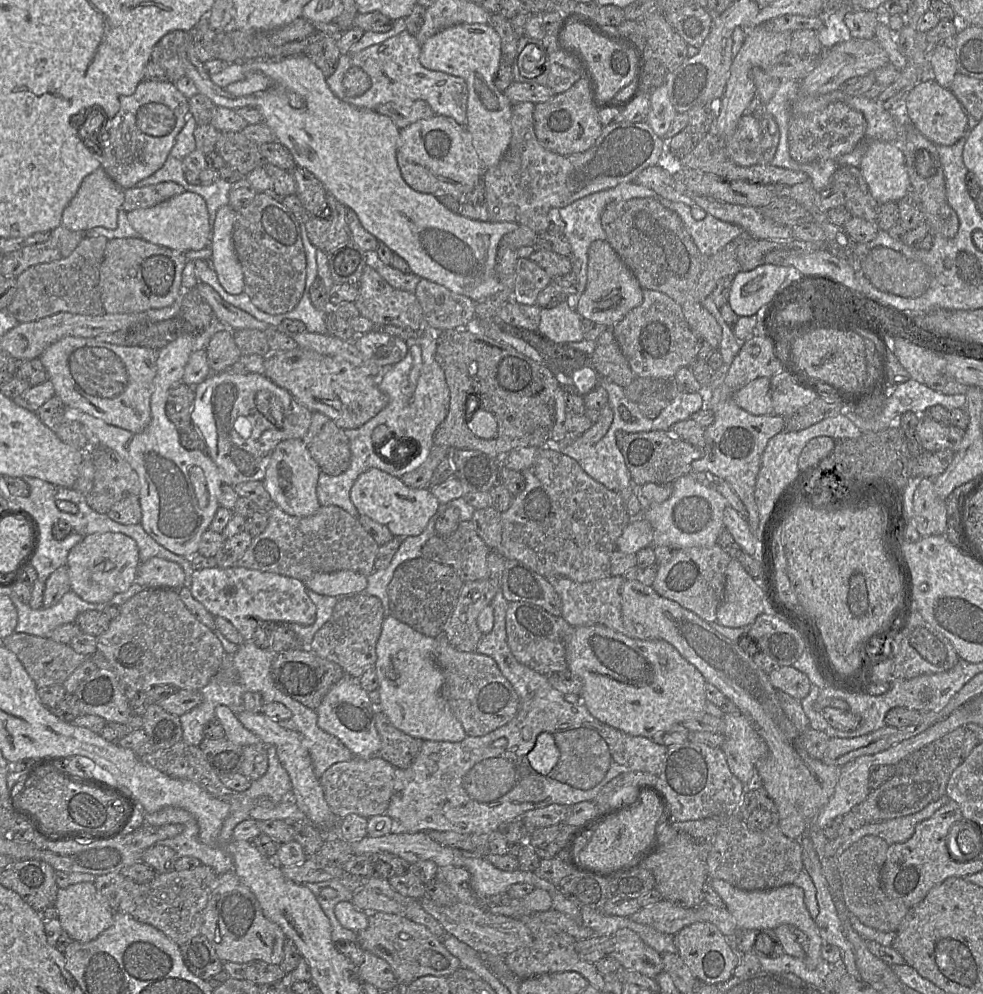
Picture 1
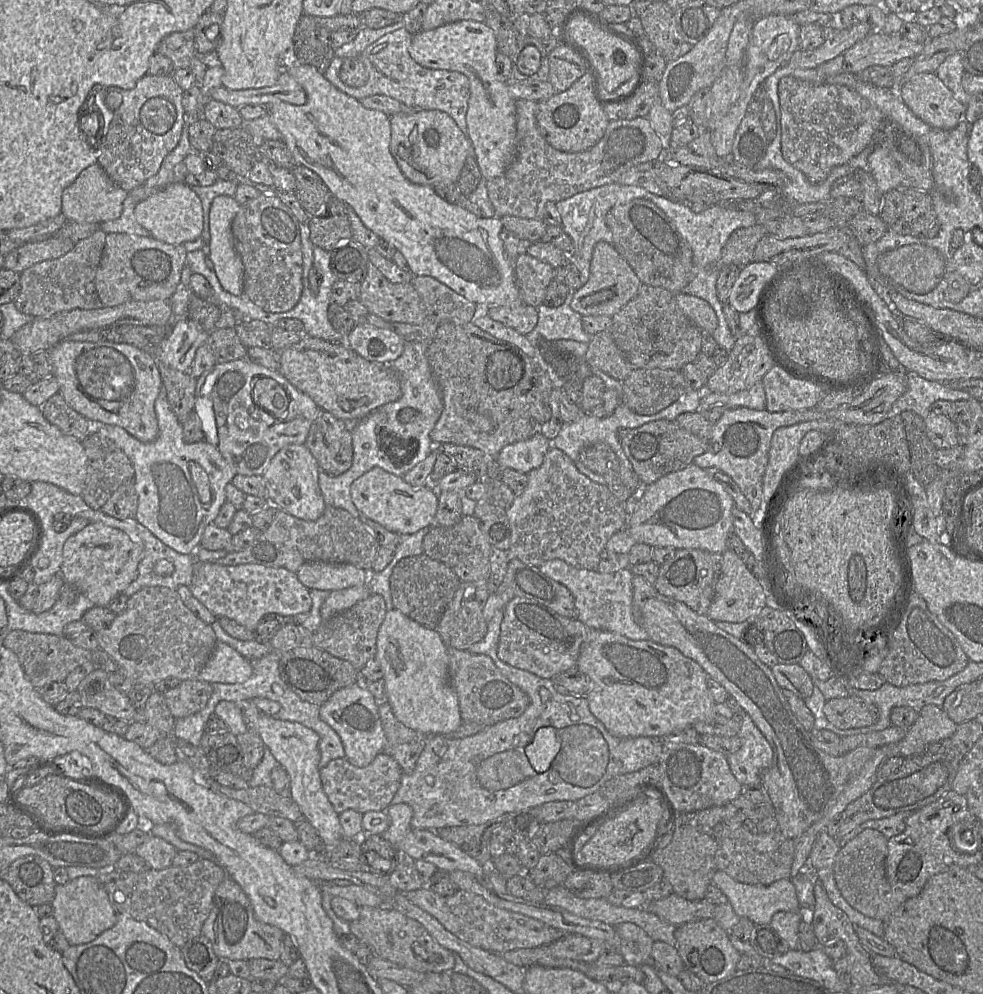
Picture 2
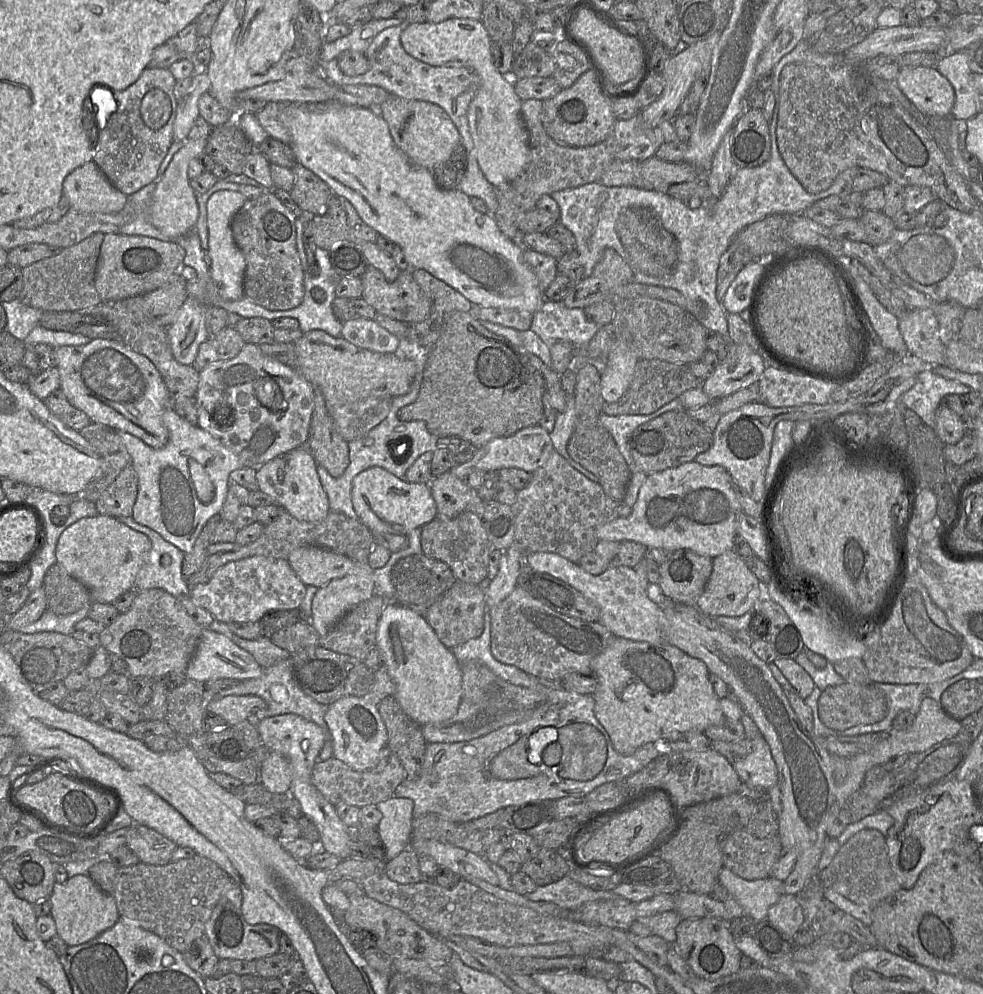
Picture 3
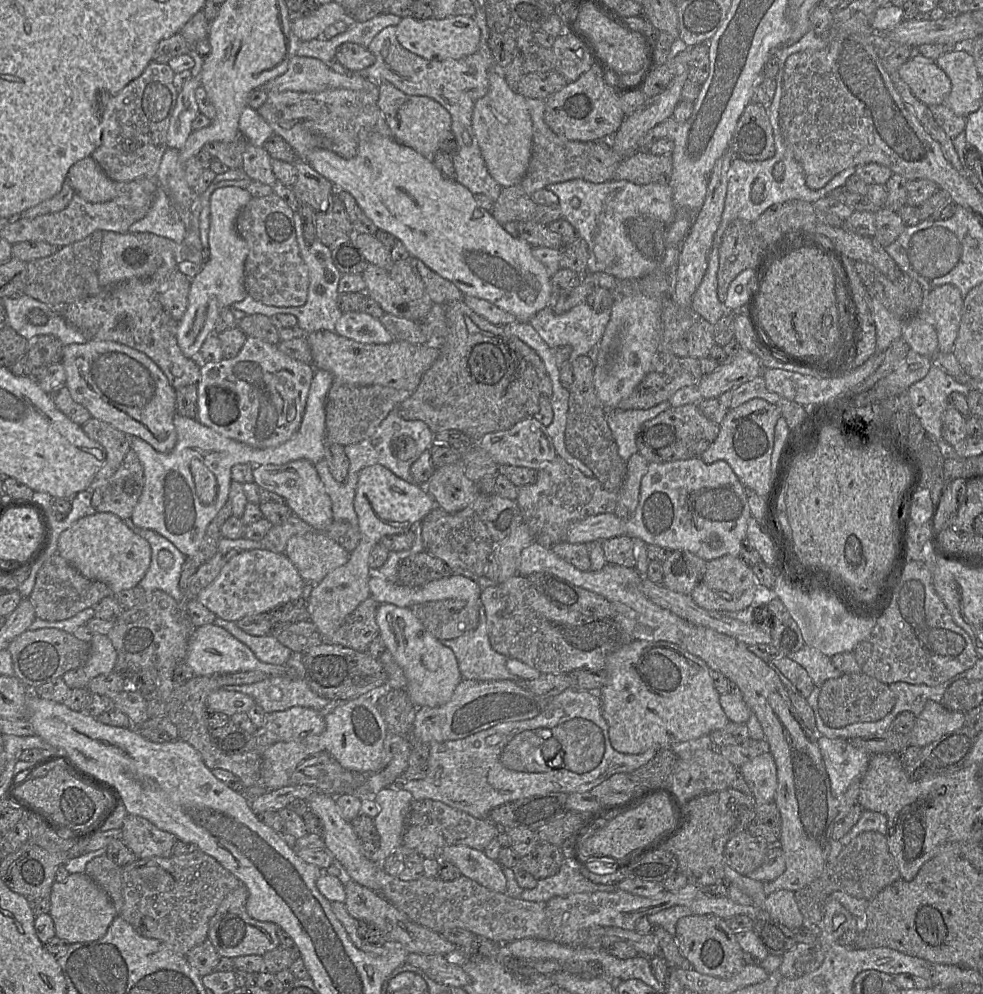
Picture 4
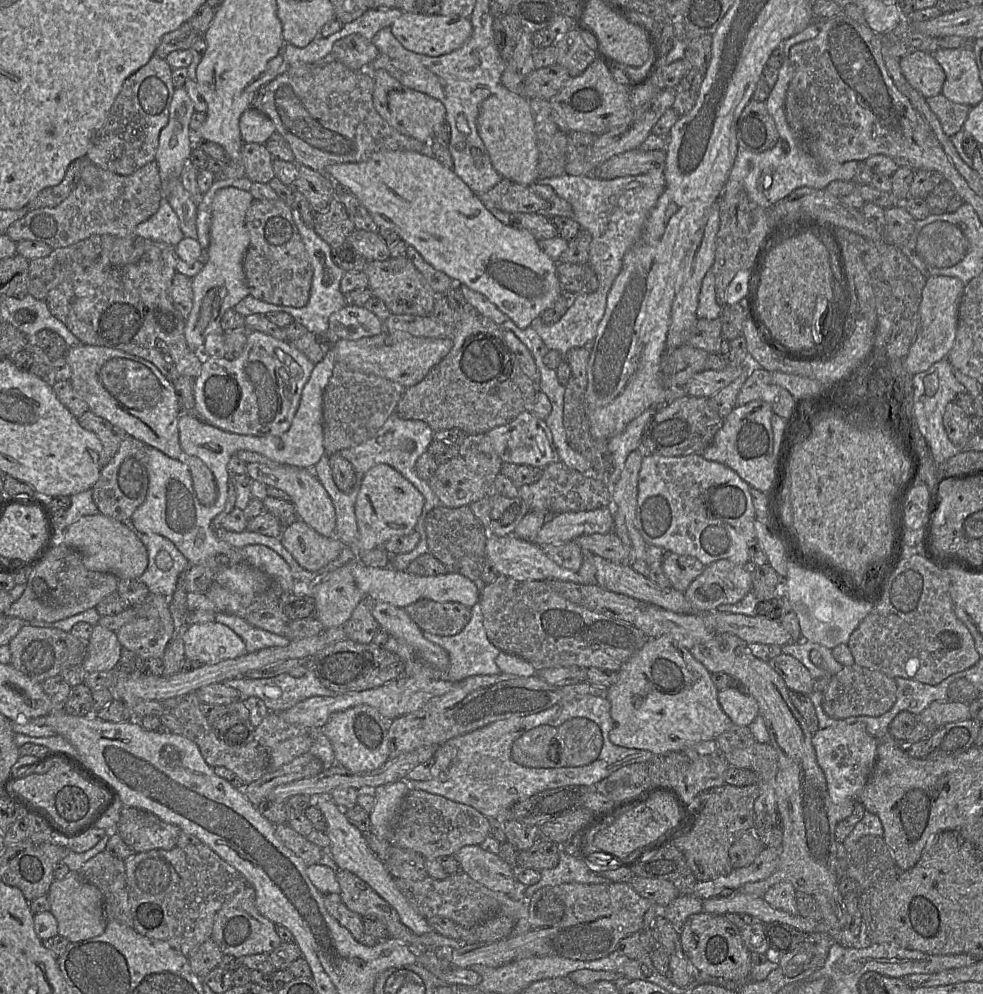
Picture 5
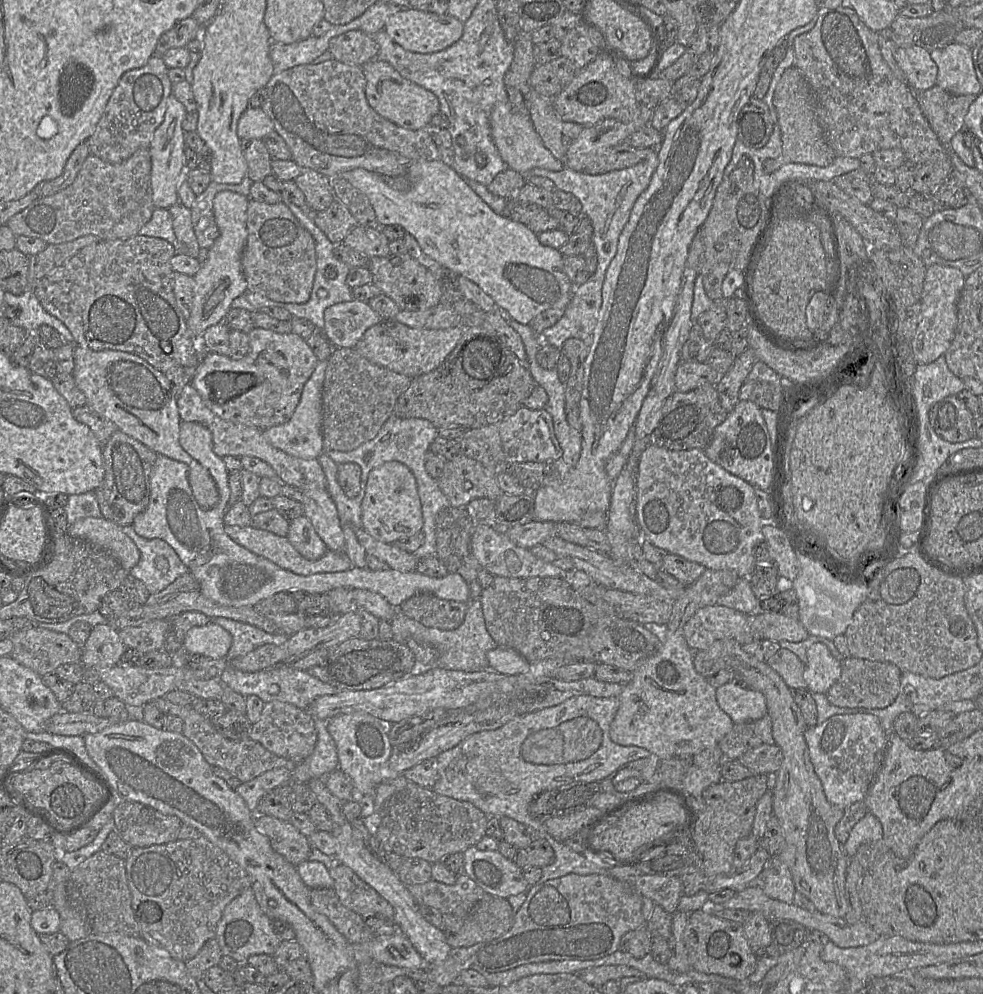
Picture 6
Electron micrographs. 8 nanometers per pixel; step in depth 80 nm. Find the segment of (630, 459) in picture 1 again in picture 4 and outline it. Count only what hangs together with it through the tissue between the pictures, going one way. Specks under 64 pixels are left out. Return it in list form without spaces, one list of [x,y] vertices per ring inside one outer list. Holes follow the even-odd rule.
[[[698,404],[670,407],[646,421],[636,436],[638,453],[648,463],[664,463],[700,457],[719,434],[720,423],[706,418]]]

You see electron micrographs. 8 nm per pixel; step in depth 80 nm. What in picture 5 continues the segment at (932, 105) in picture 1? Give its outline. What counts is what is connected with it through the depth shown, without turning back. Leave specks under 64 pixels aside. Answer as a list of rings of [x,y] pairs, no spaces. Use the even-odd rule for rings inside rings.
[[[916,51],[902,57],[899,63],[905,79],[924,98],[942,93],[946,75],[932,53]]]

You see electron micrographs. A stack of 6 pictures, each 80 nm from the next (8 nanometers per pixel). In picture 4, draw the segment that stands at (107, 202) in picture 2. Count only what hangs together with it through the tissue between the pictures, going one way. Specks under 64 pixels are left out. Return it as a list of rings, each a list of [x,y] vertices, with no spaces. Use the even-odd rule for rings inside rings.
[[[91,157],[76,162],[69,169],[66,179],[74,192],[88,202],[103,203],[116,197],[115,182]]]

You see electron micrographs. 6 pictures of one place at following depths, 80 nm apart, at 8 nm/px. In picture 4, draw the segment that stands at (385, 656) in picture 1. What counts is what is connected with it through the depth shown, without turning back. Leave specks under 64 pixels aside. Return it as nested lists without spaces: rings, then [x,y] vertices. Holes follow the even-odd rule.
[[[380,604],[376,622],[383,643],[402,669],[406,679],[406,692],[415,707],[438,707],[446,704],[462,681],[453,651],[428,632],[408,607]]]

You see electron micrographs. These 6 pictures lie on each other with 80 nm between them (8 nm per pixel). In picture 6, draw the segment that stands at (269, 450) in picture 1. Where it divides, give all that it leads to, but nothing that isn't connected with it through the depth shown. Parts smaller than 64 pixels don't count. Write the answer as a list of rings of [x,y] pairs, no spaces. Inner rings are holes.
[[[256,327],[248,333],[248,337],[249,352],[242,359],[232,360],[226,355],[204,353],[202,361],[195,368],[191,383],[203,403],[221,419],[266,431],[287,422],[292,417],[299,403],[303,387],[319,360],[305,339],[293,332],[280,334]]]

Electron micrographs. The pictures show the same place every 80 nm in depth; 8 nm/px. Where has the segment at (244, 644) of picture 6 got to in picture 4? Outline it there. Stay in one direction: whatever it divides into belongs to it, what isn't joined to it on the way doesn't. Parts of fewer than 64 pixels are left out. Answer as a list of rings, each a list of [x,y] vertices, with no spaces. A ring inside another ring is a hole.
[[[216,617],[213,624],[224,628],[237,640],[245,644],[263,663],[272,665],[285,665],[292,655],[292,651],[282,645],[274,634],[252,636],[241,630],[236,622]]]

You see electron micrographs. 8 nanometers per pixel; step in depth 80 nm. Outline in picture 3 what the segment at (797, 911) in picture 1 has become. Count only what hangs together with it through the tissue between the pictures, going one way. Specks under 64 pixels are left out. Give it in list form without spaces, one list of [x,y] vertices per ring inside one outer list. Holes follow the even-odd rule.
[[[723,867],[718,876],[730,896],[742,907],[745,915],[758,921],[767,919],[769,908],[785,894],[784,882],[773,877],[745,880]]]

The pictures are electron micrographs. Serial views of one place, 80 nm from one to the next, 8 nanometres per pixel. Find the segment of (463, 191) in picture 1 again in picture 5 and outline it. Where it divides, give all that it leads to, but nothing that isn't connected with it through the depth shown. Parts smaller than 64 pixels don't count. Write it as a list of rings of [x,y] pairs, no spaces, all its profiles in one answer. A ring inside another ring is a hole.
[[[385,70],[371,71],[374,80],[373,104],[378,114],[395,130],[425,144],[430,144],[434,134],[446,121],[446,109],[437,99],[403,86]]]

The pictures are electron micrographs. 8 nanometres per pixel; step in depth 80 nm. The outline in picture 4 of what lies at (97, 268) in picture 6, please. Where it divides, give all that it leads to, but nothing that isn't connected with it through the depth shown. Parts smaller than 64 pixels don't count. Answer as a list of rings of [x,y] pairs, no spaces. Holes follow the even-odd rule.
[[[172,259],[171,263],[163,263],[149,278],[133,278],[117,285],[103,288],[95,296],[54,307],[53,309],[88,340],[117,342],[145,354],[159,367],[174,390],[194,385],[197,384],[200,378],[200,366],[206,362],[197,362],[183,355],[177,343],[178,321],[164,310],[159,300],[175,270],[177,270],[177,262]]]

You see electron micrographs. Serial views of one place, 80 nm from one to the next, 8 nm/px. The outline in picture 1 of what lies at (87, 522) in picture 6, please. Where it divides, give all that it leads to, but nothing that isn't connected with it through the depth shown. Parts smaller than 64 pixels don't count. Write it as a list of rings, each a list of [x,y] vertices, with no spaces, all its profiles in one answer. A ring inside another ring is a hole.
[[[118,532],[96,533],[83,537],[69,551],[66,563],[71,590],[90,603],[108,602],[115,595],[127,591],[136,581],[139,565],[136,542]]]

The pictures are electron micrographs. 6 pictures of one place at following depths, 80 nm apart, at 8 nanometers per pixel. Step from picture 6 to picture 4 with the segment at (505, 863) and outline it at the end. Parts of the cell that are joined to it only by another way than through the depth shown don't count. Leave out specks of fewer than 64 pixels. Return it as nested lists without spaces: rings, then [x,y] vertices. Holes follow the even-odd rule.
[[[464,845],[446,846],[438,854],[440,860],[454,864],[461,875],[499,893],[507,888],[503,866],[498,860],[488,858],[484,852]]]

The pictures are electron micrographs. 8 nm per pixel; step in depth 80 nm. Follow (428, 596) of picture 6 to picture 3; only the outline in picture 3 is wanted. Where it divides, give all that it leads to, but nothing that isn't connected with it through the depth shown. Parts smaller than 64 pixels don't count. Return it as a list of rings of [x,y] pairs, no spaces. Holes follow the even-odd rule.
[[[457,580],[424,614],[425,620],[449,649],[479,637],[484,630],[486,594],[478,585]]]

